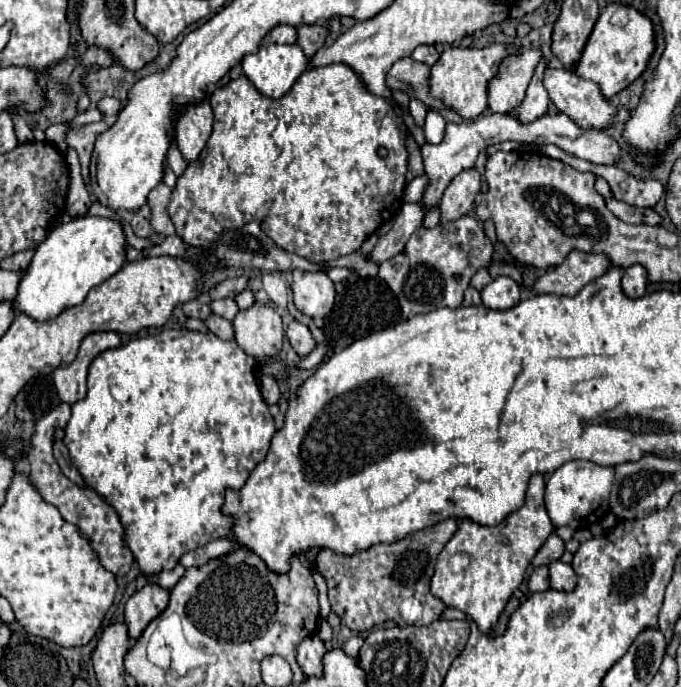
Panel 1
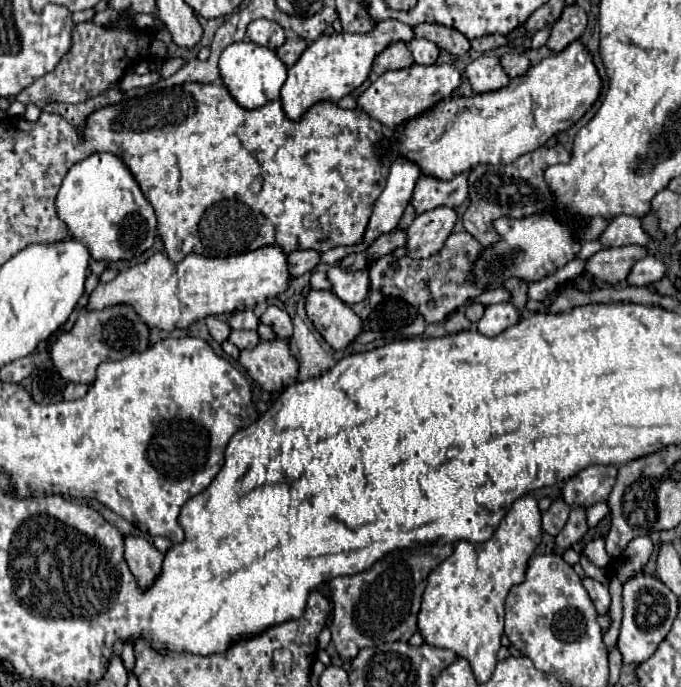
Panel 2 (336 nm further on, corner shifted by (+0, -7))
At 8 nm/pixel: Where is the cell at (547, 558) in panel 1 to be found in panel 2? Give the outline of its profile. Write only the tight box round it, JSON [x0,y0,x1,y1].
[542,499,570,537]

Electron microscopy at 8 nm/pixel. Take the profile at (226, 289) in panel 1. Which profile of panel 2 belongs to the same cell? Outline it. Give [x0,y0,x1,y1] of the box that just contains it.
[288,249,322,277]

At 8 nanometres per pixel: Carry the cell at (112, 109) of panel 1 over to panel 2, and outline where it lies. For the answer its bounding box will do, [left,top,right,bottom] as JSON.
[160,57,186,79]

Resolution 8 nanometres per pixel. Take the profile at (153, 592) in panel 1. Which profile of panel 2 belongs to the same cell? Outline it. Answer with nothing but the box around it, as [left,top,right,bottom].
[124,535,164,587]

